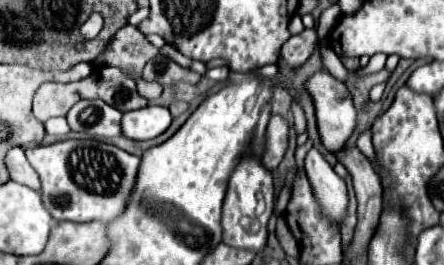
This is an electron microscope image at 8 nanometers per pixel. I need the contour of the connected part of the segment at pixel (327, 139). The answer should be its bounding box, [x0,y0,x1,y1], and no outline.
[304,71,356,153]

